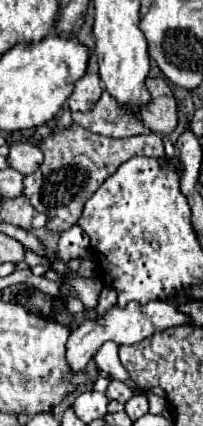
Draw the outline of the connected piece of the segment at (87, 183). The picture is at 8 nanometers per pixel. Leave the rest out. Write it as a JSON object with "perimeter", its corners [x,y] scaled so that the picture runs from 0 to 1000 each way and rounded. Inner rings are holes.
{"perimeter":[[[355,293],[345,303],[266,308],[256,317],[217,322],[187,340],[217,359],[217,383],[187,401],[118,415],[118,453],[167,481],[177,495],[236,509],[236,538],[256,542],[325,542],[345,538],[414,491],[414,477],[473,453],[473,444],[571,406],[571,397],[650,369],[719,364],[719,369],[808,369],[798,317],[670,317],[621,326],[542,326],[493,322],[424,308],[394,293]]]}

